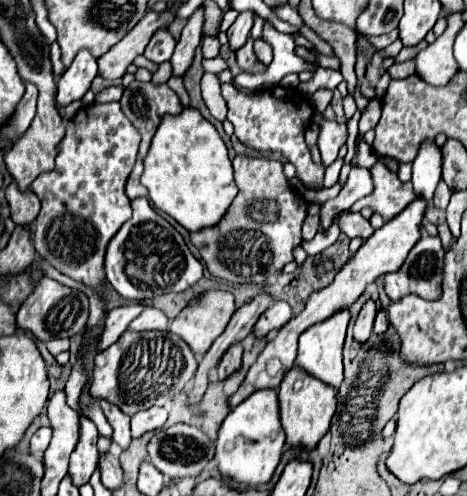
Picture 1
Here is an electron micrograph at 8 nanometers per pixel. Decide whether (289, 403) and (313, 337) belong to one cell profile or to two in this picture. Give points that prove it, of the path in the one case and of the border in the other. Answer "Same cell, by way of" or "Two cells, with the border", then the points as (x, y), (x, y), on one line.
Two cells, with the border (295, 363), (306, 372), (314, 375), (318, 380), (322, 380), (322, 382), (329, 384), (332, 388), (337, 389)

